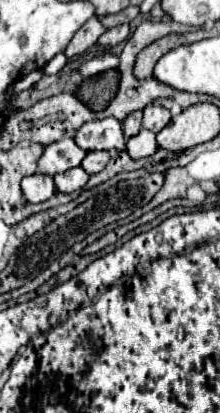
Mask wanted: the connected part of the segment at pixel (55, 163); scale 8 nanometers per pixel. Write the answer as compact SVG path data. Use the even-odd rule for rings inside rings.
M73 135L63 137L61 141L55 141L45 147L43 155L37 161L37 171L43 175L57 175L67 169L79 167L81 161L85 159L85 151L79 149L73 141Z

